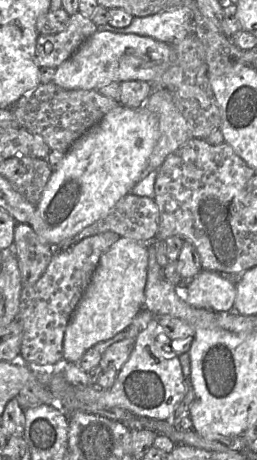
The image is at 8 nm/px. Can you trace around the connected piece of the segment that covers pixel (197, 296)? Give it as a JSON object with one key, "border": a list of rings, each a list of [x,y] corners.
{"border":[[[201,271],[183,289],[183,300],[194,308],[212,311],[234,310],[236,285],[215,271]]]}

